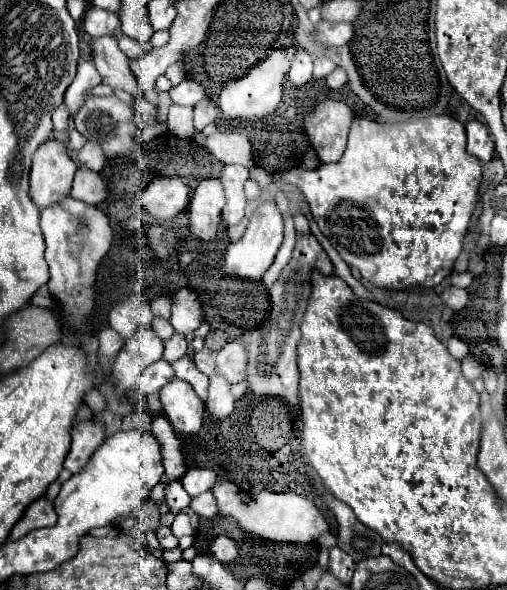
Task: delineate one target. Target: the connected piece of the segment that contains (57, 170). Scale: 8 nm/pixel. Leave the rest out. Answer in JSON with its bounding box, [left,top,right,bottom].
[31,138,77,208]

